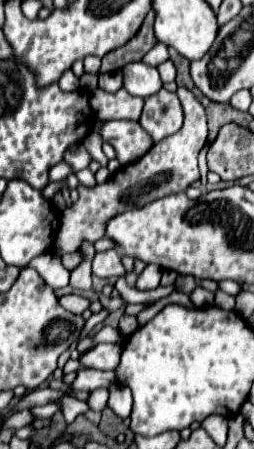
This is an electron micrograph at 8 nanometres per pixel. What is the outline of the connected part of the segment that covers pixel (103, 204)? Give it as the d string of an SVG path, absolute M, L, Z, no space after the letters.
M178 87L176 95L180 99L182 113L184 113L184 125L180 127L180 131L154 143L152 149L142 159L120 167L114 175L108 177L106 183L94 185L94 187L78 185L76 187L80 193L78 203L74 203L70 209L64 209L60 217L60 227L54 239L56 255L78 251L82 239L90 239L90 243L94 243L96 239L104 237L104 223L108 221L108 215L118 215L120 211L126 211L128 207L142 207L144 203L150 203L152 199L186 191L192 181L200 179L198 153L204 147L206 135L208 135L204 107L186 87Z

